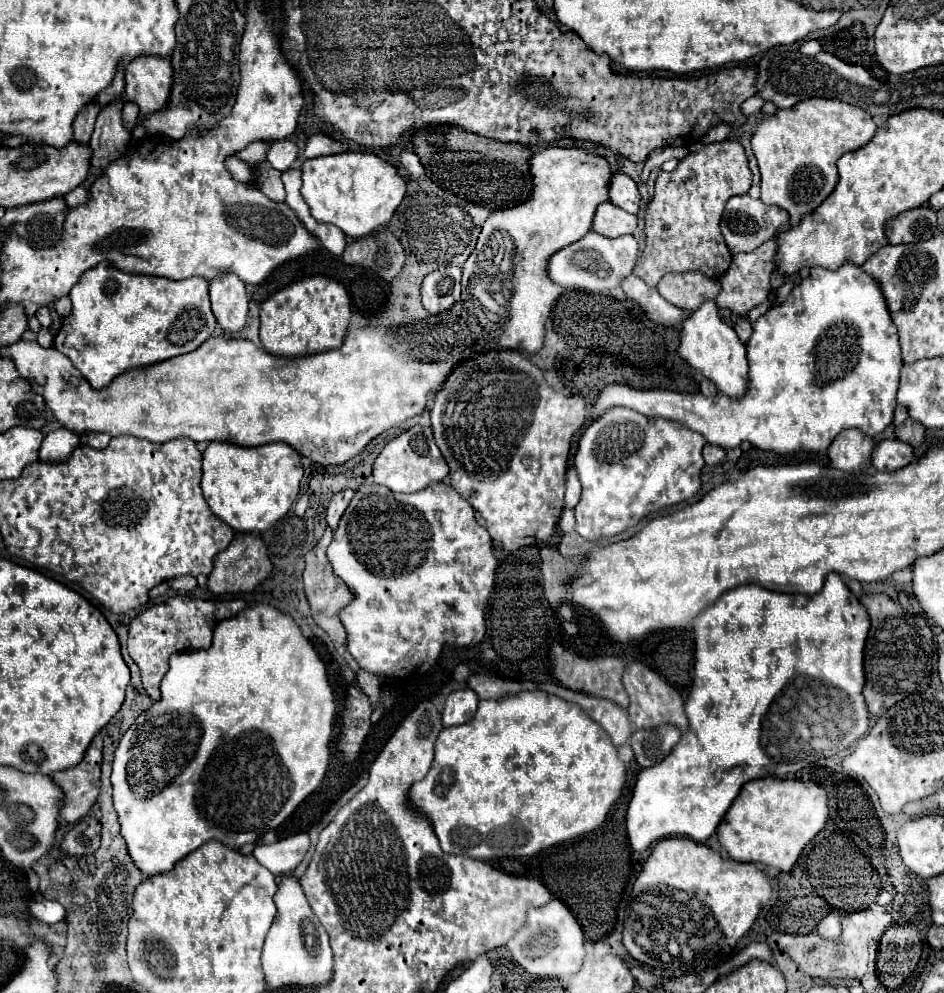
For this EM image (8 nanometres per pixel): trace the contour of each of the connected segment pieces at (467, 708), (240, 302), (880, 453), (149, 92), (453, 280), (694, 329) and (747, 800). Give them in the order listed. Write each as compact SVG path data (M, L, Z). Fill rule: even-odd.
M462 688L452 692L446 698L446 706L442 712L444 726L458 726L472 720L478 708L478 694L472 688Z
M222 274L210 282L212 312L220 328L228 334L236 334L244 328L248 316L248 298L244 282L234 274Z
M882 440L872 452L872 466L876 470L900 470L914 460L914 448L900 440Z
M140 56L126 70L126 100L140 106L140 120L168 106L172 90L172 64L158 56Z
M446 268L444 272L430 272L422 282L422 304L424 308L436 316L440 312L448 312L456 300L462 296L462 270L460 268Z
M706 300L698 310L690 314L690 318L682 326L682 338L680 338L680 356L692 366L698 368L708 380L712 380L720 394L734 400L744 396L748 390L748 358L746 358L746 346L738 340L732 326L724 324L718 316L718 306L714 300Z
M756 778L744 784L726 812L716 834L720 844L736 862L764 862L790 872L804 846L824 830L828 822L828 796L816 782Z

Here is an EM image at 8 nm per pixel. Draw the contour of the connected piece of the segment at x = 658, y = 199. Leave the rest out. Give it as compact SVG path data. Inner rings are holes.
M738 140L692 144L676 170L660 172L656 178L654 200L646 208L646 248L634 266L634 274L648 286L656 286L668 272L700 272L708 278L720 278L728 270L732 254L718 224L728 198L746 194L750 186L748 158Z

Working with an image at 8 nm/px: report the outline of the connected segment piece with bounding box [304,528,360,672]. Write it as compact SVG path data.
M326 528L324 536L320 538L320 542L306 554L304 592L306 592L308 604L310 604L314 622L332 638L334 648L336 648L340 654L346 654L348 666L350 666L354 672L360 672L360 666L358 666L358 664L350 658L350 654L348 654L348 648L346 648L346 632L344 632L344 626L342 626L342 622L340 622L340 618L338 618L340 610L352 602L352 592L350 592L350 588L332 572L332 566L330 566L330 562L328 562L328 558L326 558L326 548L328 548L330 540L332 540L332 530Z

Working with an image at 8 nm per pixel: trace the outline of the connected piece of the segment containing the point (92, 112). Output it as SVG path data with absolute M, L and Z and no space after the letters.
M94 102L84 112L78 114L76 124L72 126L74 128L74 142L78 142L78 144L88 144L90 142L90 136L92 136L92 130L94 130L94 122L96 122L98 112L100 112L100 108Z

